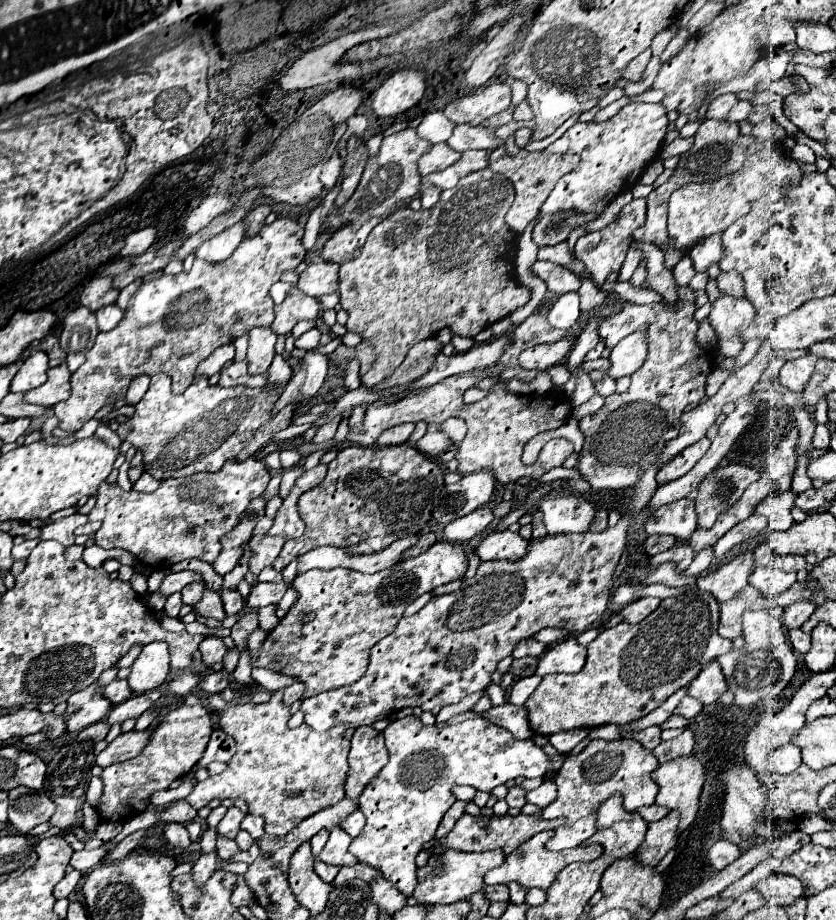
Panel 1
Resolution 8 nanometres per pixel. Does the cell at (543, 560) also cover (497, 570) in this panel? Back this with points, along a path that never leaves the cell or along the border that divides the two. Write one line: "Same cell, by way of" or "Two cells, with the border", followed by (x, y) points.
Same cell, by way of (520, 567)

